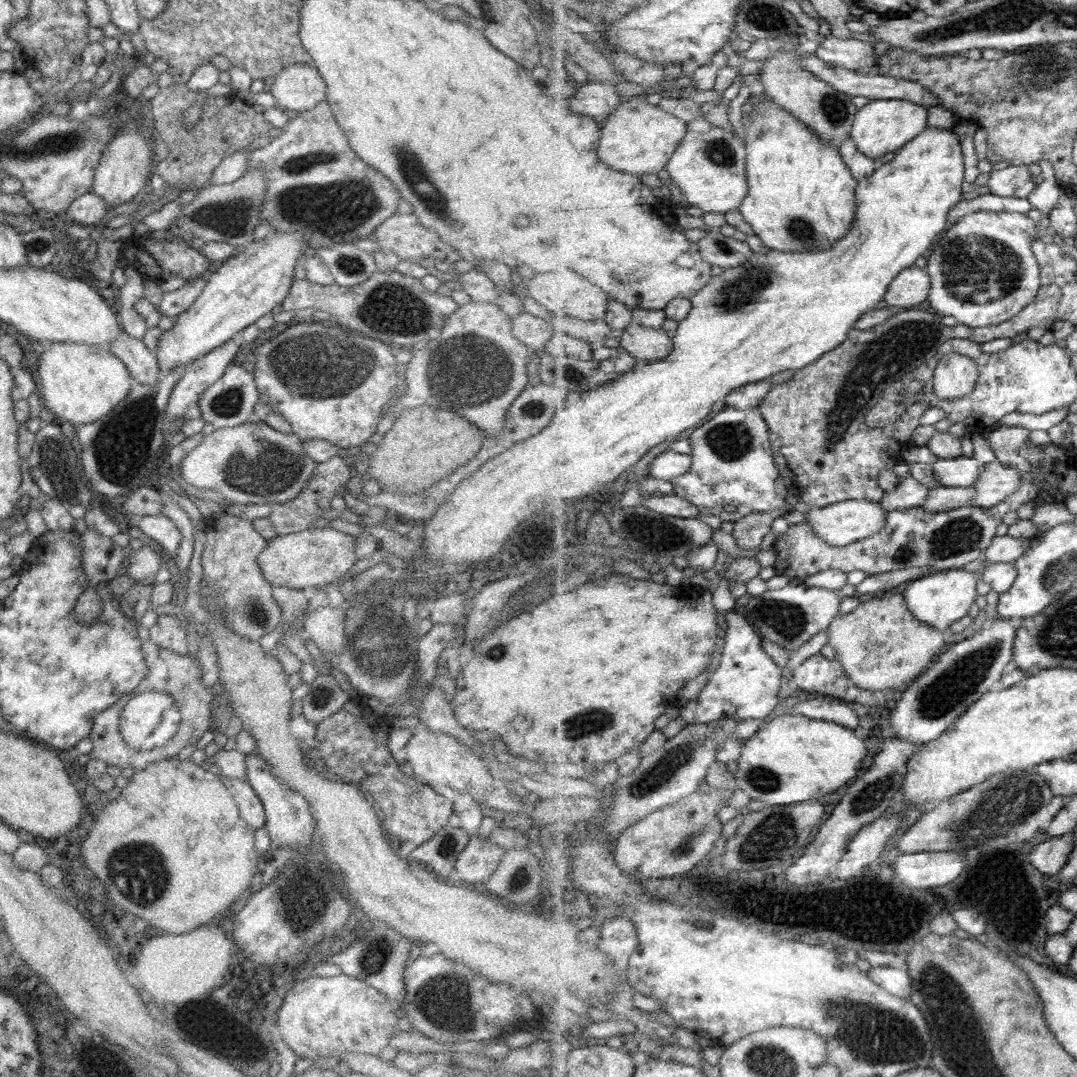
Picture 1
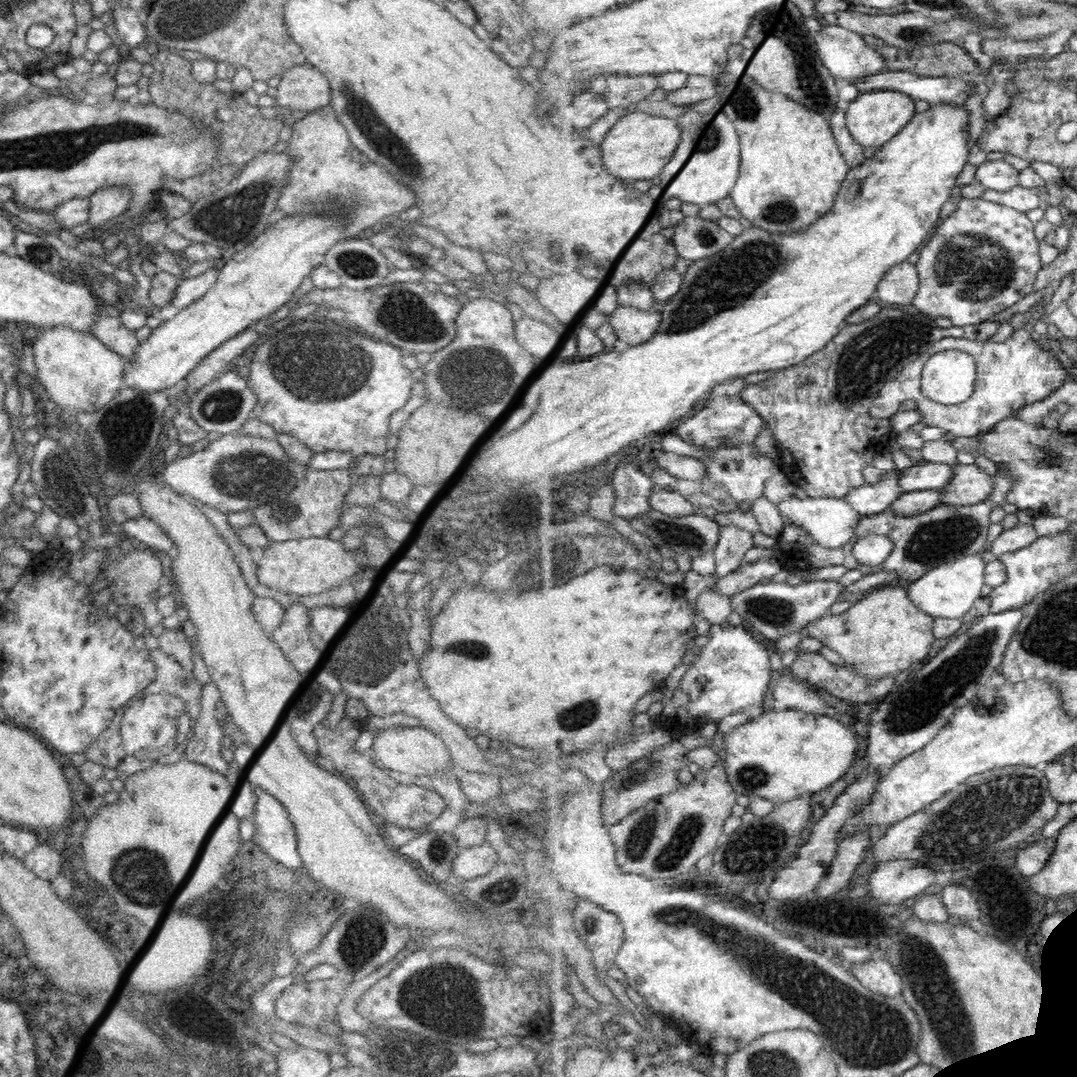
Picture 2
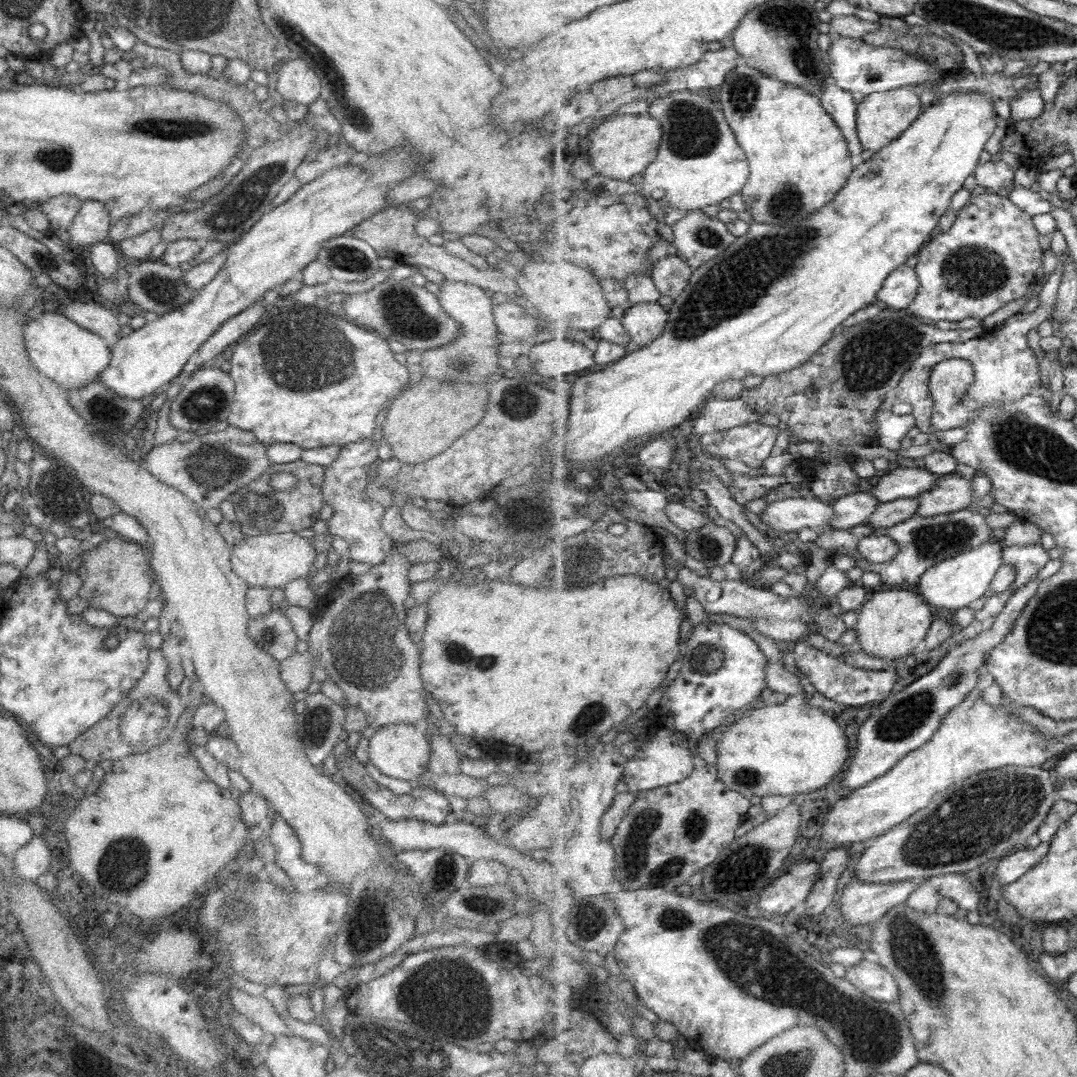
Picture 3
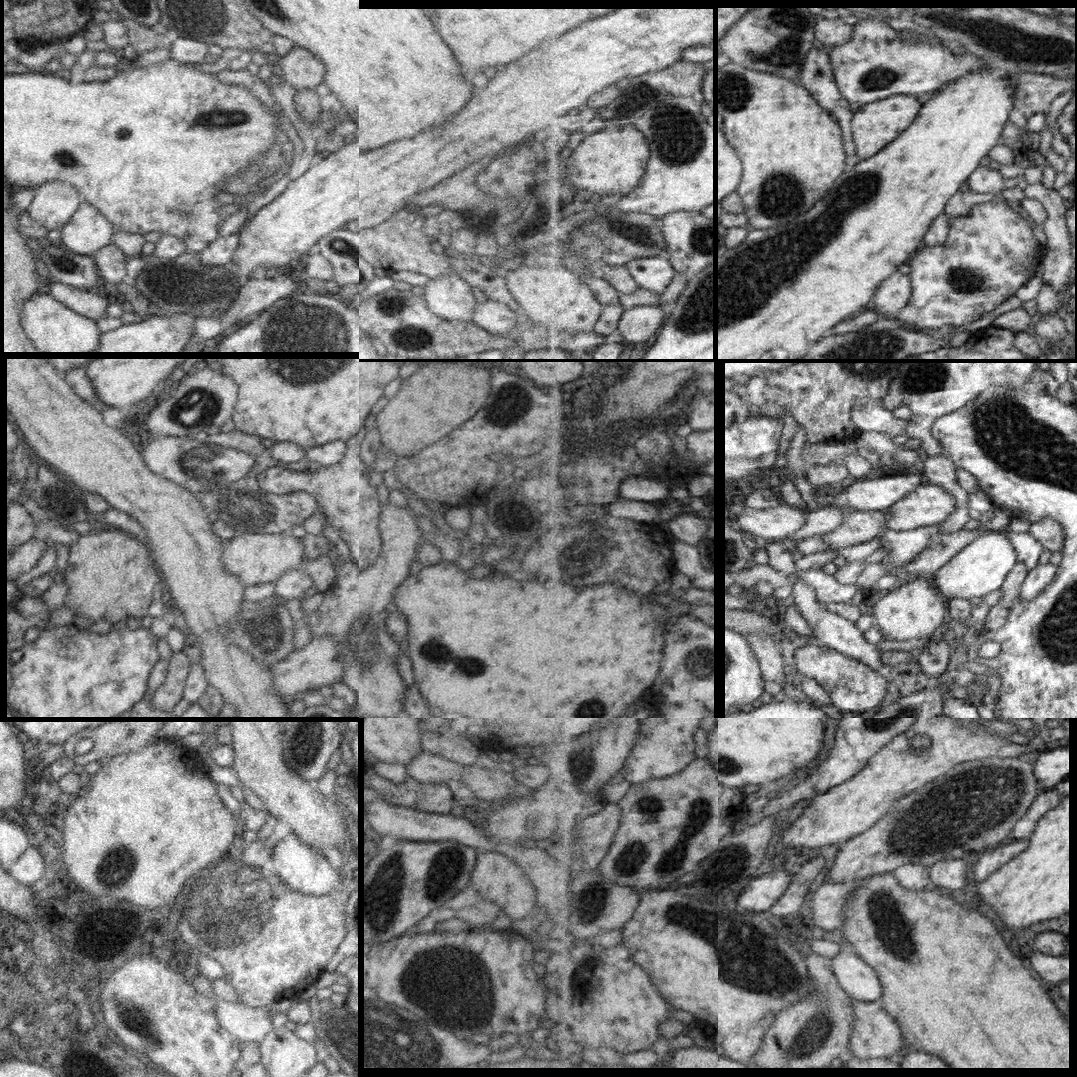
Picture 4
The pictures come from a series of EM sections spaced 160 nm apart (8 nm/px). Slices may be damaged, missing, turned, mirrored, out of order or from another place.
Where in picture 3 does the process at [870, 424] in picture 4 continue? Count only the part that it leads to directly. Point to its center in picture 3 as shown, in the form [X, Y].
[893, 428]

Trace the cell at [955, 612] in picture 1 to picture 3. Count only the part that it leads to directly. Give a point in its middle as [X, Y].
[958, 582]

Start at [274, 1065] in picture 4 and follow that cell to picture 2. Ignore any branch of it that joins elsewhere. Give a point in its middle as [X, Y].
[305, 1067]

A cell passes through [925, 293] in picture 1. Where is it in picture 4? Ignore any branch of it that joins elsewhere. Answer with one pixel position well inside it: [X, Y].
[895, 294]

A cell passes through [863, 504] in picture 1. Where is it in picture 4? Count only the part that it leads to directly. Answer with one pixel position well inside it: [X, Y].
[779, 523]

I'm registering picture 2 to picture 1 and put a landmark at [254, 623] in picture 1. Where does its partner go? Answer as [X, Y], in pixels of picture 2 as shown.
[265, 630]

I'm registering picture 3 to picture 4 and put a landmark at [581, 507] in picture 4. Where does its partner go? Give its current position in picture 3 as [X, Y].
[585, 505]

